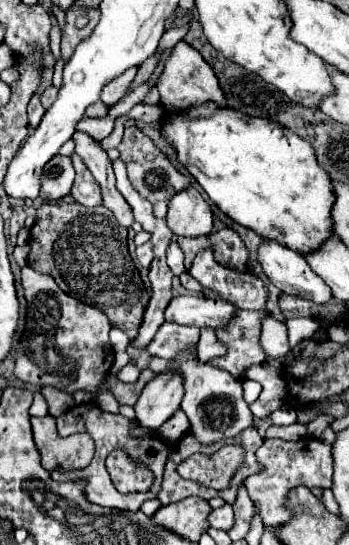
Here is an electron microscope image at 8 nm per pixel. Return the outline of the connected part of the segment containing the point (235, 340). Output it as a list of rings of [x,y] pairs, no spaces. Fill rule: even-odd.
[[[237,310],[227,326],[217,328],[215,334],[221,344],[227,346],[227,354],[211,358],[209,364],[231,372],[235,378],[245,378],[245,370],[253,364],[265,362],[265,350],[259,342],[261,326],[259,320],[269,314],[269,310]]]

